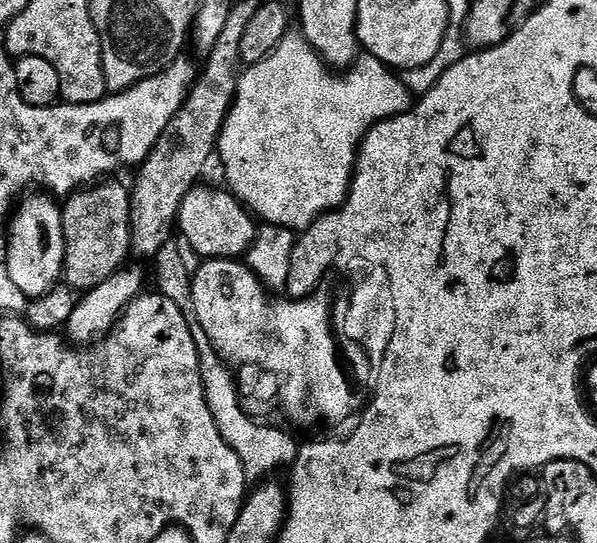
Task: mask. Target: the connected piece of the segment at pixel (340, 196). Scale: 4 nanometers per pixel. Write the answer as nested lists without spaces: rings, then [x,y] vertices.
[[[289,34],[284,36],[282,42],[278,42],[276,49],[262,62],[249,64],[240,72],[240,80],[236,84],[236,97],[232,103],[232,109],[229,110],[228,117],[224,120],[224,128],[220,131],[218,160],[220,156],[220,164],[224,167],[224,176],[228,179],[229,185],[227,184],[227,187],[232,195],[249,212],[259,217],[264,224],[289,228],[297,234],[307,231],[323,214],[339,208],[352,188],[352,178],[356,170],[356,157],[360,155],[360,143],[363,142],[364,136],[378,122],[401,116],[403,112],[407,112],[413,107],[414,96],[408,93],[407,86],[396,76],[399,75],[387,64],[383,64],[378,58],[367,54],[361,55],[356,63],[343,74],[337,74],[321,60],[320,55],[308,45],[308,41],[304,39],[303,35]]]

